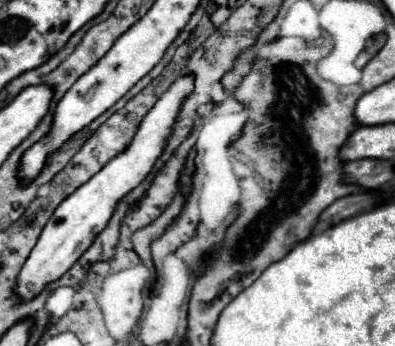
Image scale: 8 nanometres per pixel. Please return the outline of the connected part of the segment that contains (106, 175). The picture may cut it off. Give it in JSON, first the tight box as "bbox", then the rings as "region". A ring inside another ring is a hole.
{"bbox":[16,74,194,300],"region":[[[184,74],[180,76],[156,102],[156,106],[144,116],[132,144],[112,158],[96,176],[92,176],[86,184],[82,184],[76,192],[72,192],[52,214],[48,224],[44,226],[38,244],[30,252],[26,264],[22,266],[16,282],[16,292],[20,294],[22,300],[30,300],[36,294],[40,294],[50,282],[58,280],[92,244],[94,236],[102,232],[108,224],[108,220],[114,214],[116,204],[132,192],[152,170],[154,162],[162,156],[168,138],[172,136],[172,128],[176,124],[176,118],[180,114],[180,108],[184,100],[192,94],[194,90],[194,74]]]}

